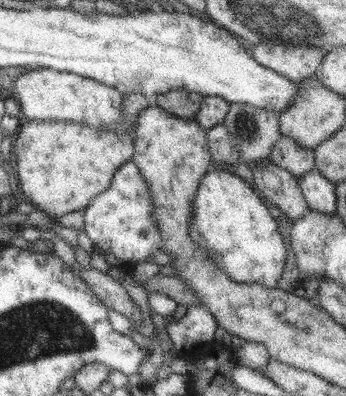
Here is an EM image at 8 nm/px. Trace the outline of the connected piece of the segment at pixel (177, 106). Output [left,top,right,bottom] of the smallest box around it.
[157,89,204,119]

